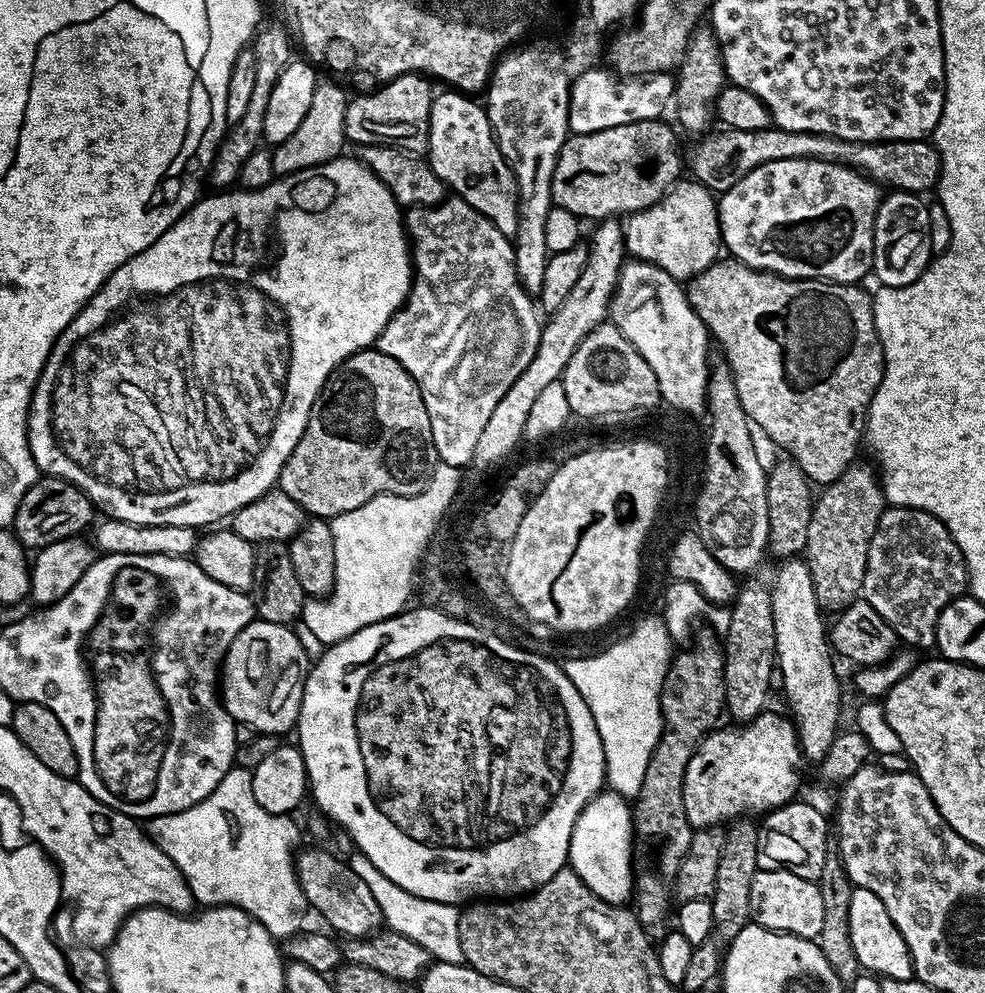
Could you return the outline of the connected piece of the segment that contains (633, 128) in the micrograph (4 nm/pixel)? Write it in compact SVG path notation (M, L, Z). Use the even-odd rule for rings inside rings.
M663 119L643 120L626 126L610 126L610 130L598 130L581 136L572 134L564 141L556 159L552 175L552 203L559 211L574 214L581 221L604 221L624 218L635 212L646 211L658 203L674 184L681 179L682 148L676 141L677 129L664 124Z

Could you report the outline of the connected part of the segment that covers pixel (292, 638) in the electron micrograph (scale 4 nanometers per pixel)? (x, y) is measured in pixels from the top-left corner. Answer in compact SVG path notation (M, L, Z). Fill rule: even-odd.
M259 618L253 619L230 642L222 665L222 703L236 723L246 723L257 733L279 737L280 732L291 733L300 719L300 703L304 693L304 678L310 667L308 652L304 644L292 633L287 624L275 624Z

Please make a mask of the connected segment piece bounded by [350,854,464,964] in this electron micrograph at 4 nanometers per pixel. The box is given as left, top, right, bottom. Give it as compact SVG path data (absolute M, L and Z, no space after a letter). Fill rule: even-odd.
M359 854L353 856L350 866L354 870L354 874L358 874L358 878L362 878L362 882L366 882L370 894L374 894L374 898L378 902L378 910L382 910L384 915L384 924L391 931L406 934L406 938L414 938L414 942L418 942L418 946L422 946L433 961L442 964L464 963L462 942L458 938L461 909L457 905L418 898L414 894L402 890L402 886L390 882L390 878L386 878L386 874L382 874L382 870L378 870L378 866L374 866L374 862L370 862L370 858Z

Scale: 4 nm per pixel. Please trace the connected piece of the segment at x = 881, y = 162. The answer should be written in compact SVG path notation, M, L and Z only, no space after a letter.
M769 126L757 132L746 130L720 130L717 136L704 134L692 149L686 152L686 168L693 172L694 180L704 184L713 194L719 194L730 190L738 178L746 178L750 170L762 166L766 162L782 162L782 158L814 158L825 160L835 164L845 164L847 168L853 168L863 176L869 176L877 184L888 190L901 192L915 192L924 194L927 188L935 189L940 178L940 155L936 152L936 145L923 140L878 140L874 144L865 144L862 140L842 140L833 136L822 134L810 134L809 132L787 132L775 126Z

